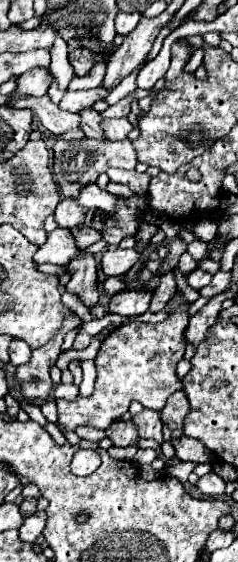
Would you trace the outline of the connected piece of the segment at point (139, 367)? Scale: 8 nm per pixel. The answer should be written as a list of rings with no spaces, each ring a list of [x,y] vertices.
[[[176,293],[168,307],[172,309],[170,317],[162,323],[142,323],[142,321],[128,321],[120,327],[116,327],[100,345],[98,349],[98,355],[94,359],[96,363],[96,371],[98,371],[98,377],[96,377],[96,387],[94,387],[94,393],[90,397],[78,397],[76,401],[68,401],[65,399],[56,399],[56,405],[58,405],[58,421],[56,425],[64,431],[74,431],[76,427],[80,425],[90,425],[90,427],[96,427],[96,429],[106,429],[116,417],[120,417],[122,413],[128,411],[128,405],[132,401],[138,401],[142,403],[144,407],[148,409],[156,409],[156,411],[162,411],[162,407],[166,405],[166,399],[182,389],[182,383],[178,381],[176,377],[176,365],[178,361],[182,359],[184,355],[184,329],[188,325],[188,305],[184,301],[184,297],[180,293]]]

